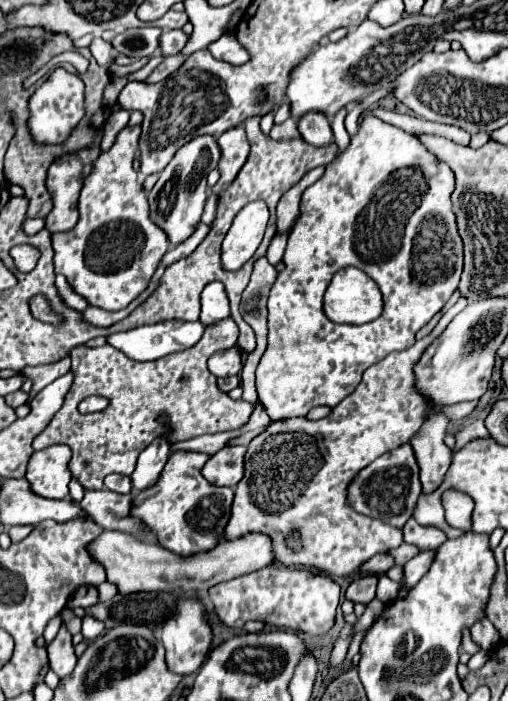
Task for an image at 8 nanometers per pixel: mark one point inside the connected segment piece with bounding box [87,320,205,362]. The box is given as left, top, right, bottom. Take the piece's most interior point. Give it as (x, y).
(144, 343)

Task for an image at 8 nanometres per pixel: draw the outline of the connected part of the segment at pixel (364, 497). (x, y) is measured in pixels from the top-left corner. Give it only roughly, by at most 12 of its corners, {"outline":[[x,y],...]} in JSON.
{"outline":[[411,446],[379,456],[347,488],[355,512],[405,524],[419,494]]}

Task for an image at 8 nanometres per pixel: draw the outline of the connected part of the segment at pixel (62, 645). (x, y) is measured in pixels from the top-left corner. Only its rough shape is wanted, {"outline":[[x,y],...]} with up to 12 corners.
{"outline":[[61,626],[47,644],[51,670],[59,678],[73,672],[77,656],[71,634]]}

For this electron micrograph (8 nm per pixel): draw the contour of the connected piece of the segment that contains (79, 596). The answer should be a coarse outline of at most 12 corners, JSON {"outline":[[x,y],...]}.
{"outline":[[81,586],[69,608],[91,608],[99,602],[95,586]]}

